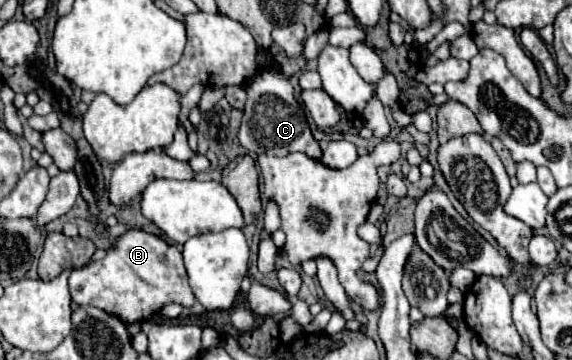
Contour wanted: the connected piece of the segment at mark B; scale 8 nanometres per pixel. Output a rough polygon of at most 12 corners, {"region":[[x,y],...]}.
{"region":[[137,228],[73,270],[73,302],[127,324],[195,304],[181,252]]}

